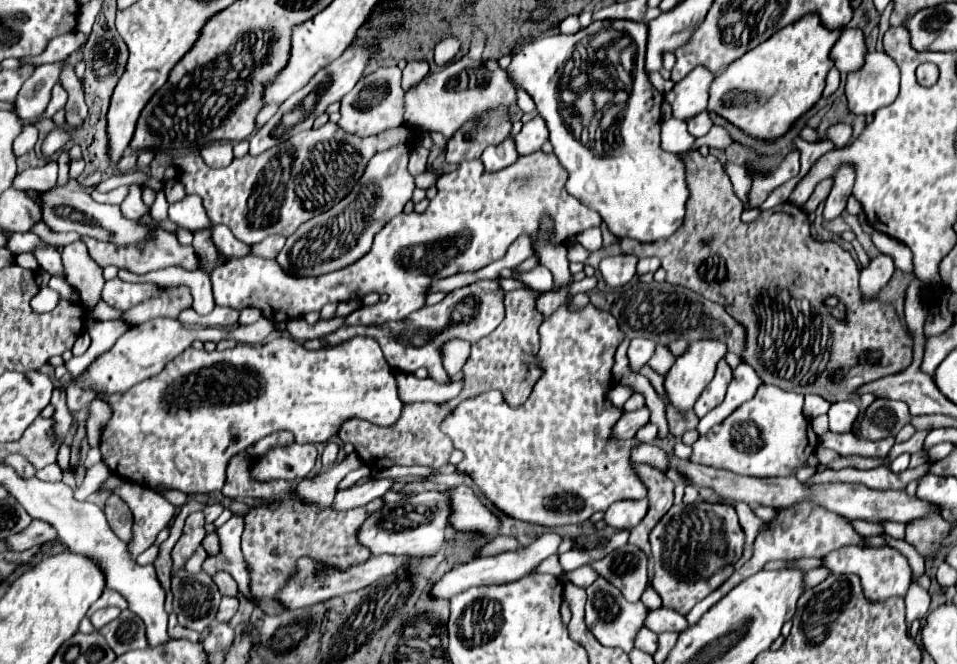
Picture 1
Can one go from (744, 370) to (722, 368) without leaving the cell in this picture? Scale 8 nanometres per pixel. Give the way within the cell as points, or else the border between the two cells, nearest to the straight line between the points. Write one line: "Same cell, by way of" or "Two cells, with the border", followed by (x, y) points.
Two cells, with the border (700, 418), (703, 418), (711, 410), (713, 410), (715, 407), (717, 407), (719, 404), (723, 402), (729, 383), (732, 381), (732, 370)

